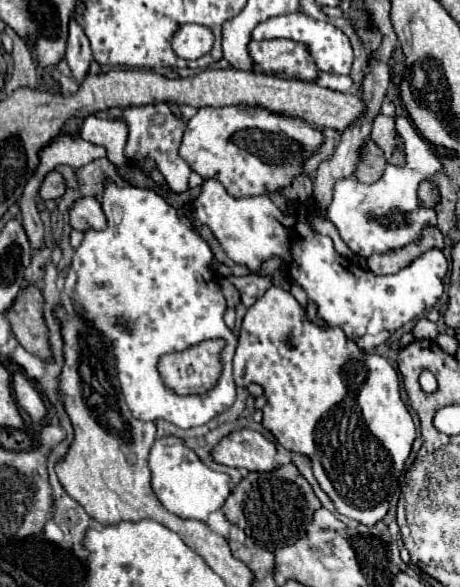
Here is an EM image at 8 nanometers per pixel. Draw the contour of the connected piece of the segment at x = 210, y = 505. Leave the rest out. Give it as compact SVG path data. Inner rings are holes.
M163 436L153 444L149 452L149 470L151 470L151 488L155 496L169 512L181 518L205 522L211 512L221 508L221 504L231 492L229 476L225 472L207 468L207 464L195 454L195 450L191 450L179 436Z

